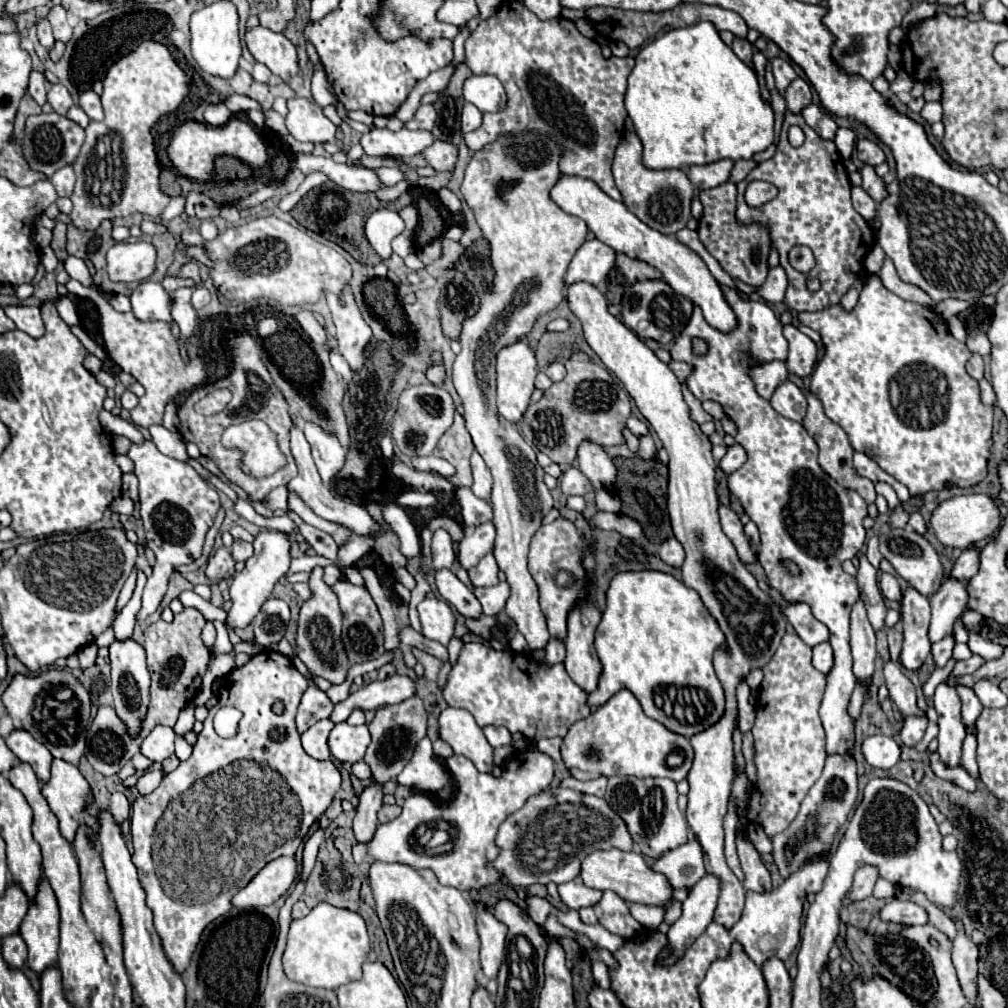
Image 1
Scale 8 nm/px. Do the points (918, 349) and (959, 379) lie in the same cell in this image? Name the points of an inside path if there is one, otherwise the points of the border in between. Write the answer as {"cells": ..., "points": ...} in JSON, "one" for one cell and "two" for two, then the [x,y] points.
{"cells":"one","points":[[943,361]]}

